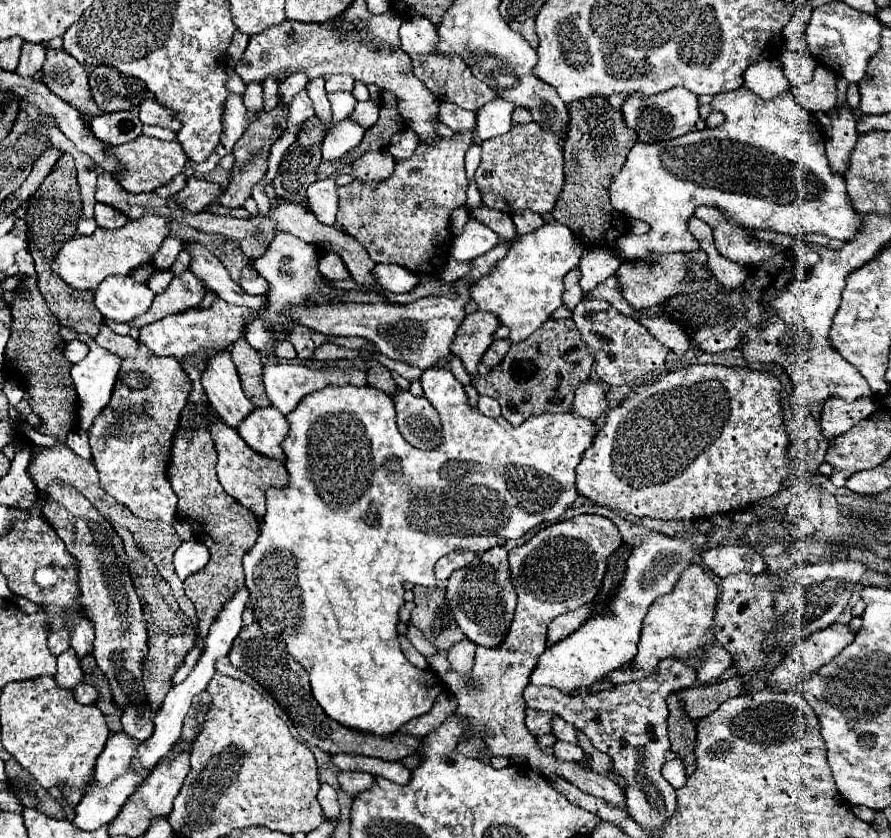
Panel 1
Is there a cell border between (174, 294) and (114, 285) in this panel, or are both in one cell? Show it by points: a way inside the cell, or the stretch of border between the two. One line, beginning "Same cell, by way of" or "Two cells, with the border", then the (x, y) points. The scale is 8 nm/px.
Two cells, with the border (104, 318), (112, 319), (116, 322), (127, 322), (135, 317), (139, 317), (139, 315), (144, 315), (149, 310), (151, 303), (153, 303), (155, 295)

